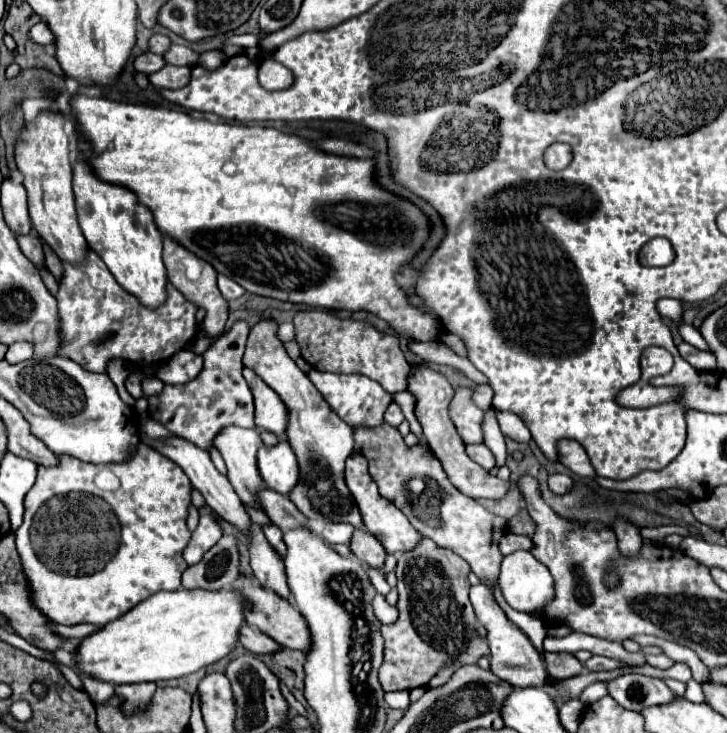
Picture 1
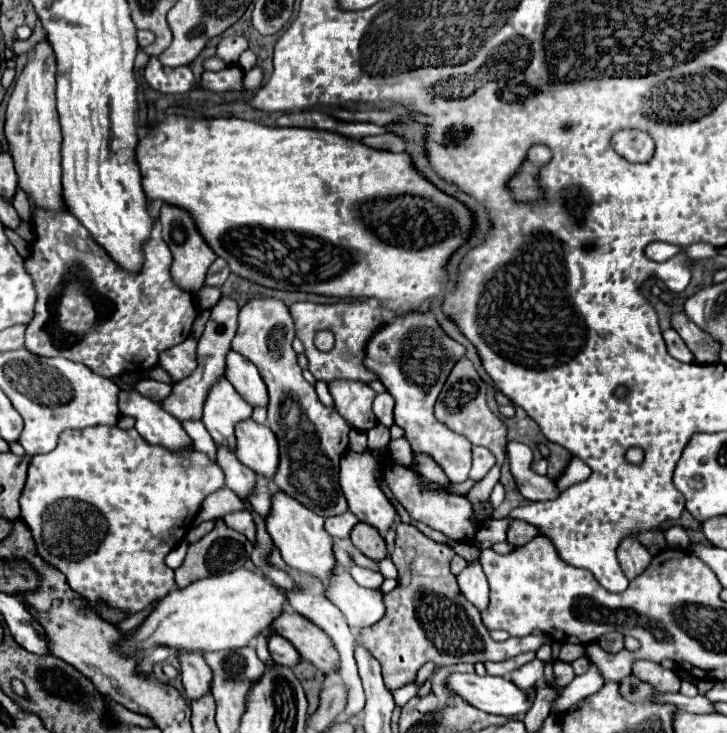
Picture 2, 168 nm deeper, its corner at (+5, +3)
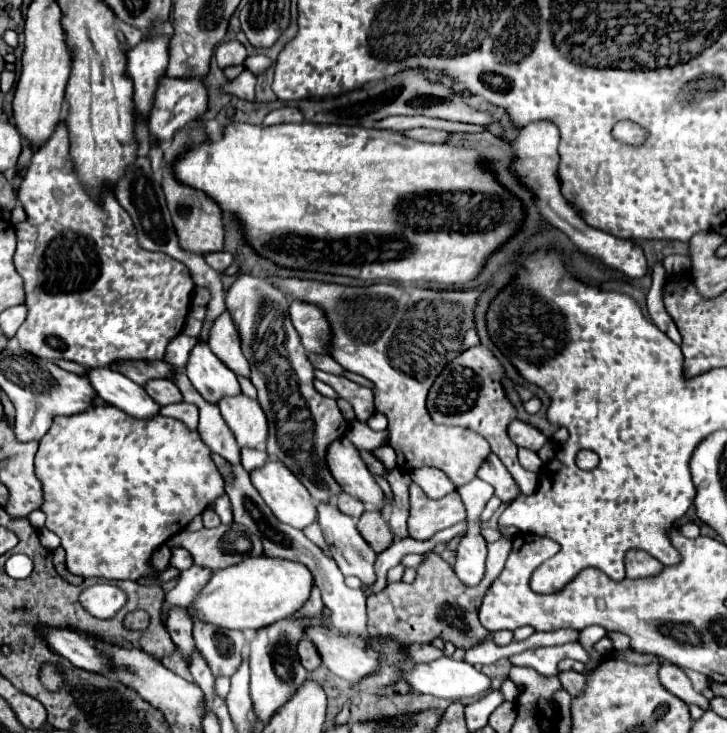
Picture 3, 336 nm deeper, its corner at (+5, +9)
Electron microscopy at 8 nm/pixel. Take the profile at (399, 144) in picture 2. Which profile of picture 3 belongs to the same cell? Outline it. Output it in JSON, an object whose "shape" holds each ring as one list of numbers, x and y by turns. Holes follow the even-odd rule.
{"shape":[[414,128,414,130,404,132,404,136,416,142,444,142,446,140,444,130,430,130,430,128]]}

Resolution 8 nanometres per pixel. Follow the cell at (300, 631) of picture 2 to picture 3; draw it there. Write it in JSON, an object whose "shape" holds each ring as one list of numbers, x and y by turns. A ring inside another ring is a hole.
{"shape":[[308,626,306,636,314,642,322,664,348,682,358,682,376,668,372,654,328,626]]}

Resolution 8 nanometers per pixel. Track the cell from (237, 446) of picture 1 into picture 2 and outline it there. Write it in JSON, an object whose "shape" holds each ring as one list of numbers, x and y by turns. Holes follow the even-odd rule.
{"shape":[[220,378,210,386,204,402,202,422,216,444,228,444,234,450,232,424,236,424,236,420,244,420,244,416,252,416,252,406,226,378]]}

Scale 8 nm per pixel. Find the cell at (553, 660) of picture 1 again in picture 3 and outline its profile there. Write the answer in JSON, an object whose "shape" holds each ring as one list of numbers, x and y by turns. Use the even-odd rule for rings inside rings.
{"shape":[[564,670,564,672,558,674,558,678,560,678,560,684,570,692,570,696,580,696,582,694,584,684,586,684,584,674,574,672,574,670]]}

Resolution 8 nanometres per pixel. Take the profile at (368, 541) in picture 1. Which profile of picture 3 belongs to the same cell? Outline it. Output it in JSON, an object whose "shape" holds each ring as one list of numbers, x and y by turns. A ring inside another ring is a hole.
{"shape":[[366,510,360,516,358,530,360,530,360,534,364,534,364,540,372,546,372,550,376,550,376,554,384,552,392,544,392,540,394,540,394,536,390,532,390,526,382,518,382,514,376,512,376,510,374,512]]}

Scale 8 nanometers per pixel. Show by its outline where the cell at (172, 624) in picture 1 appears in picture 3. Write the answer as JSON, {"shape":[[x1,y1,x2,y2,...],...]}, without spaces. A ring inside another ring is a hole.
{"shape":[[246,558,212,574,204,590,188,606,188,616,224,630,260,630,292,616,310,596,312,574,304,564,282,558]]}

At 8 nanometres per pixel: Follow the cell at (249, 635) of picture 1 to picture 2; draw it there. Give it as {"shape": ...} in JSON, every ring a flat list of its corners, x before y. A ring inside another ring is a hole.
{"shape":[[270,636,270,654,272,654,272,660,276,664,284,664,284,666,296,666,302,658,300,654,296,652,296,648,282,636]]}

